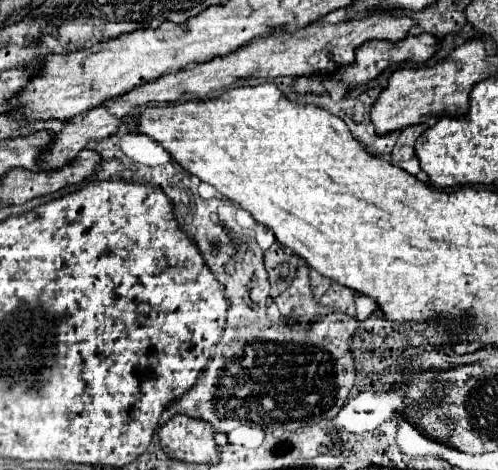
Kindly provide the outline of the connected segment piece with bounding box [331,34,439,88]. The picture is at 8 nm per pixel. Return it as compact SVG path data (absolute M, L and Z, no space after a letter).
M409 34L407 38L399 40L399 42L389 42L389 40L369 40L365 42L361 48L357 48L355 52L355 64L351 66L343 66L339 68L335 74L331 74L337 80L347 82L349 86L359 86L365 84L369 80L373 80L375 76L379 76L385 68L389 68L391 64L399 64L399 62L427 62L435 52L439 50L439 40L433 34L419 34L413 36Z

